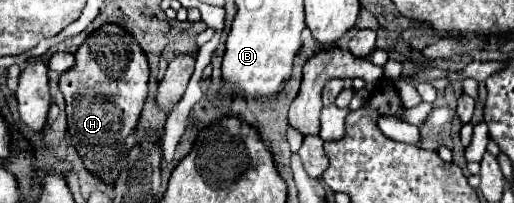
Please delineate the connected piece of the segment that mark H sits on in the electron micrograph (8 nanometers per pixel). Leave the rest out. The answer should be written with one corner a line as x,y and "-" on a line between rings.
107,25
89,35
75,53
75,67
59,77
59,89
67,103
67,129
85,169
115,187
121,169
127,163
125,141
135,131
145,97
149,65
141,47
119,25

